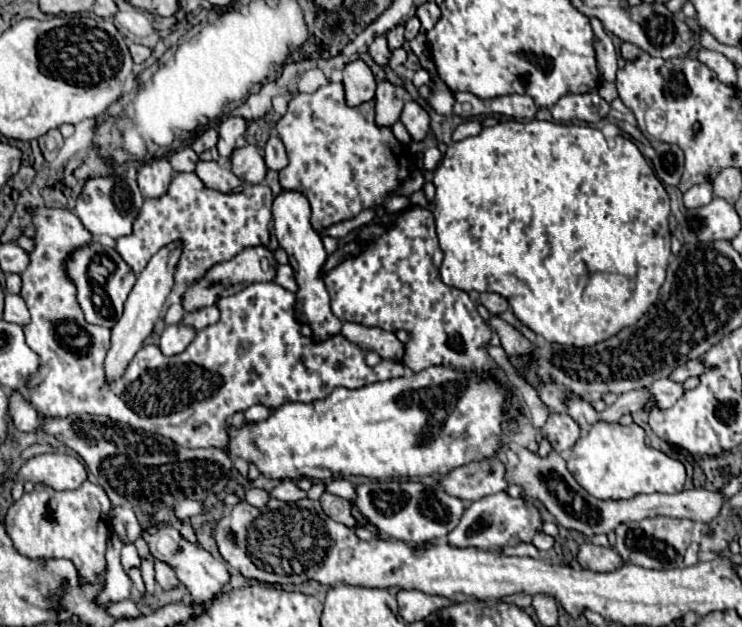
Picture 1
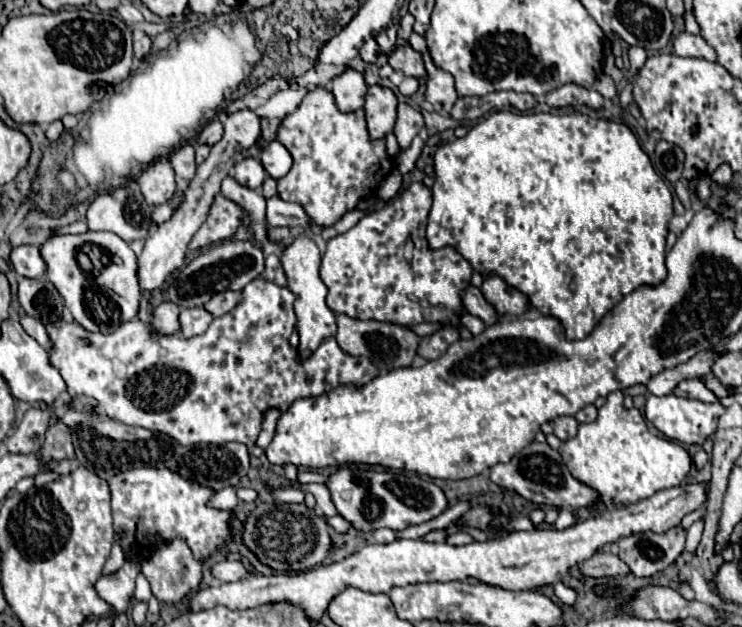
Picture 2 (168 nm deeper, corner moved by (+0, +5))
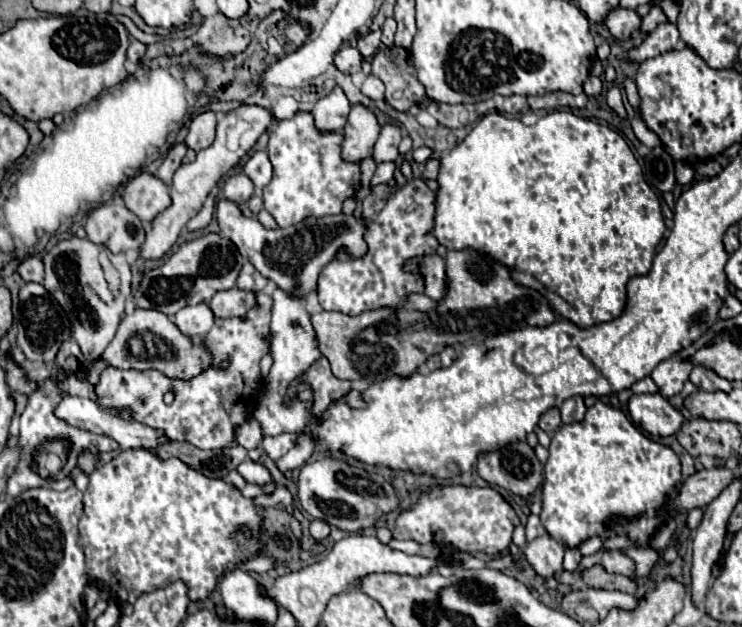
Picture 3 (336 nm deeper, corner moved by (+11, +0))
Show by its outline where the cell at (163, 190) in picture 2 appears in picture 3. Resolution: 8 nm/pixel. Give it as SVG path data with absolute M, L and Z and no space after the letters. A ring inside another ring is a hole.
M142 171L132 177L122 195L126 207L134 211L142 221L152 221L170 205L168 187L154 175Z

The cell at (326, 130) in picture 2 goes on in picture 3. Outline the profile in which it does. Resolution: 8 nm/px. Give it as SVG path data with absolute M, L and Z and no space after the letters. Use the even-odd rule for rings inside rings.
M298 111L292 119L284 119L270 133L268 141L268 157L274 165L274 177L264 187L264 209L276 219L280 227L290 227L302 223L306 217L324 217L324 215L340 215L342 203L360 189L360 163L350 163L342 159L342 141L344 135L340 131L320 131L314 125L314 117L308 111Z

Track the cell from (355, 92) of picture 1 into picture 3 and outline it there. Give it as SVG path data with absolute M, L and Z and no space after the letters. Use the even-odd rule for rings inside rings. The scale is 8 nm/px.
M334 87L314 105L314 121L320 131L342 131L350 113L350 101L340 87Z

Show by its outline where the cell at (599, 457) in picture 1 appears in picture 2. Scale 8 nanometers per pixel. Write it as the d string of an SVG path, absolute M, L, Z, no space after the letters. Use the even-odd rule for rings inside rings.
M619 390L607 396L607 402L599 408L595 422L579 424L577 436L563 442L559 452L569 472L579 482L599 492L599 504L575 510L577 522L583 522L593 512L601 510L601 504L605 508L623 502L635 504L657 490L679 486L691 470L691 456L687 450L677 442L651 434L641 412L637 408L627 410L623 406L623 394Z

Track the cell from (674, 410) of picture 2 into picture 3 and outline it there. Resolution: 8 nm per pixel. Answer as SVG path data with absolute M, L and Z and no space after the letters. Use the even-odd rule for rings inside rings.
M632 395L628 401L630 419L634 425L654 437L676 435L688 421L668 399L662 395Z

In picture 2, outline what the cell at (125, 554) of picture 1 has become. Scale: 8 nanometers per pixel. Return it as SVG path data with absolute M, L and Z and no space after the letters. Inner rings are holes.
M137 576L137 582L135 582L135 594L133 594L133 598L135 598L137 602L147 602L147 600L151 598L151 588L149 588L147 578Z

